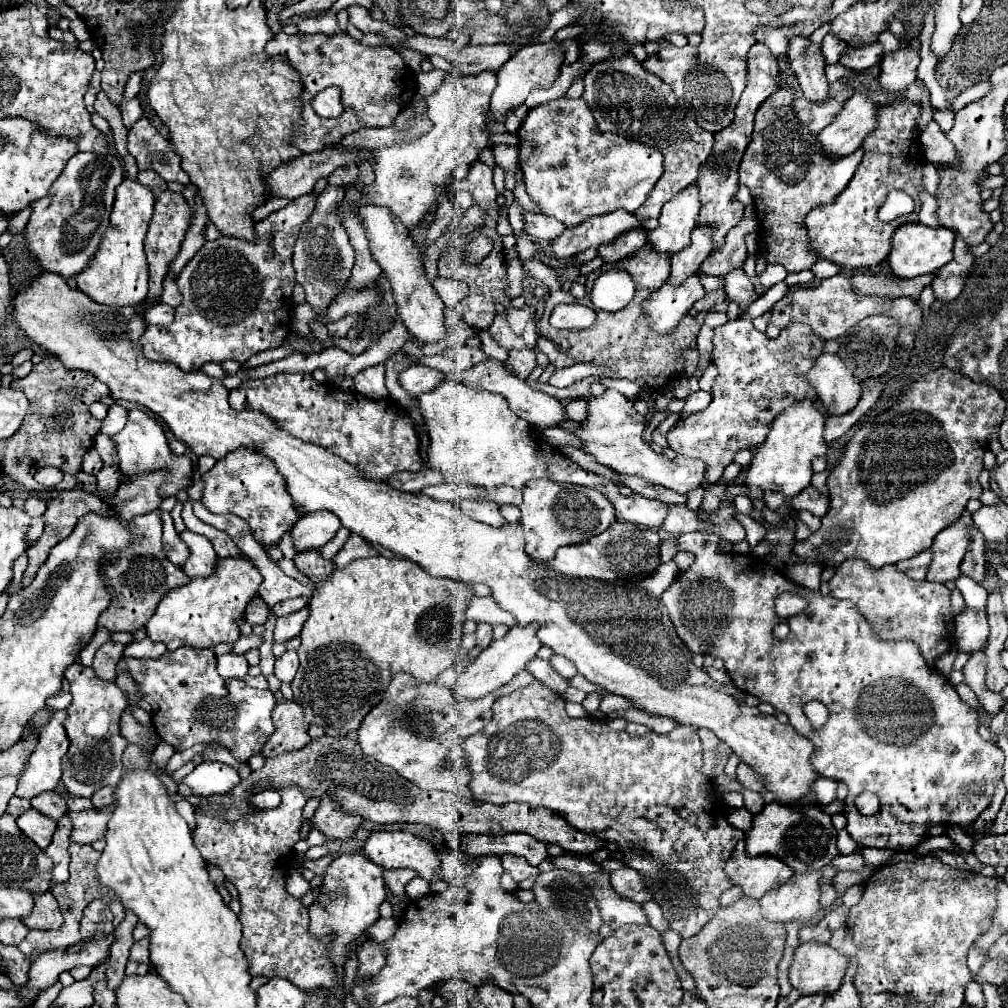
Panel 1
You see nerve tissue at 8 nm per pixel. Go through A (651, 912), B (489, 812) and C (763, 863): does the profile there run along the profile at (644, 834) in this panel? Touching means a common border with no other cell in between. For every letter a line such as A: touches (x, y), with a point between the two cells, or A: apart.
A: touches (662, 911)
B: touches (547, 808)
C: touches (728, 858)

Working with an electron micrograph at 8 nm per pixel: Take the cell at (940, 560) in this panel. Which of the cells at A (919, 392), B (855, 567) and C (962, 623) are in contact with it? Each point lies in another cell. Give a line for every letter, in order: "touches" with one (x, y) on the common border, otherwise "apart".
A: touches (945, 528)
B: touches (934, 582)
C: apart

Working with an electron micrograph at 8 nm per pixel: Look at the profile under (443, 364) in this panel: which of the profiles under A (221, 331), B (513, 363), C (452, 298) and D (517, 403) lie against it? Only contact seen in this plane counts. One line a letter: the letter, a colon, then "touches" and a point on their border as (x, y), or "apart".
A: apart
B: apart
C: apart
D: touches (472, 366)

